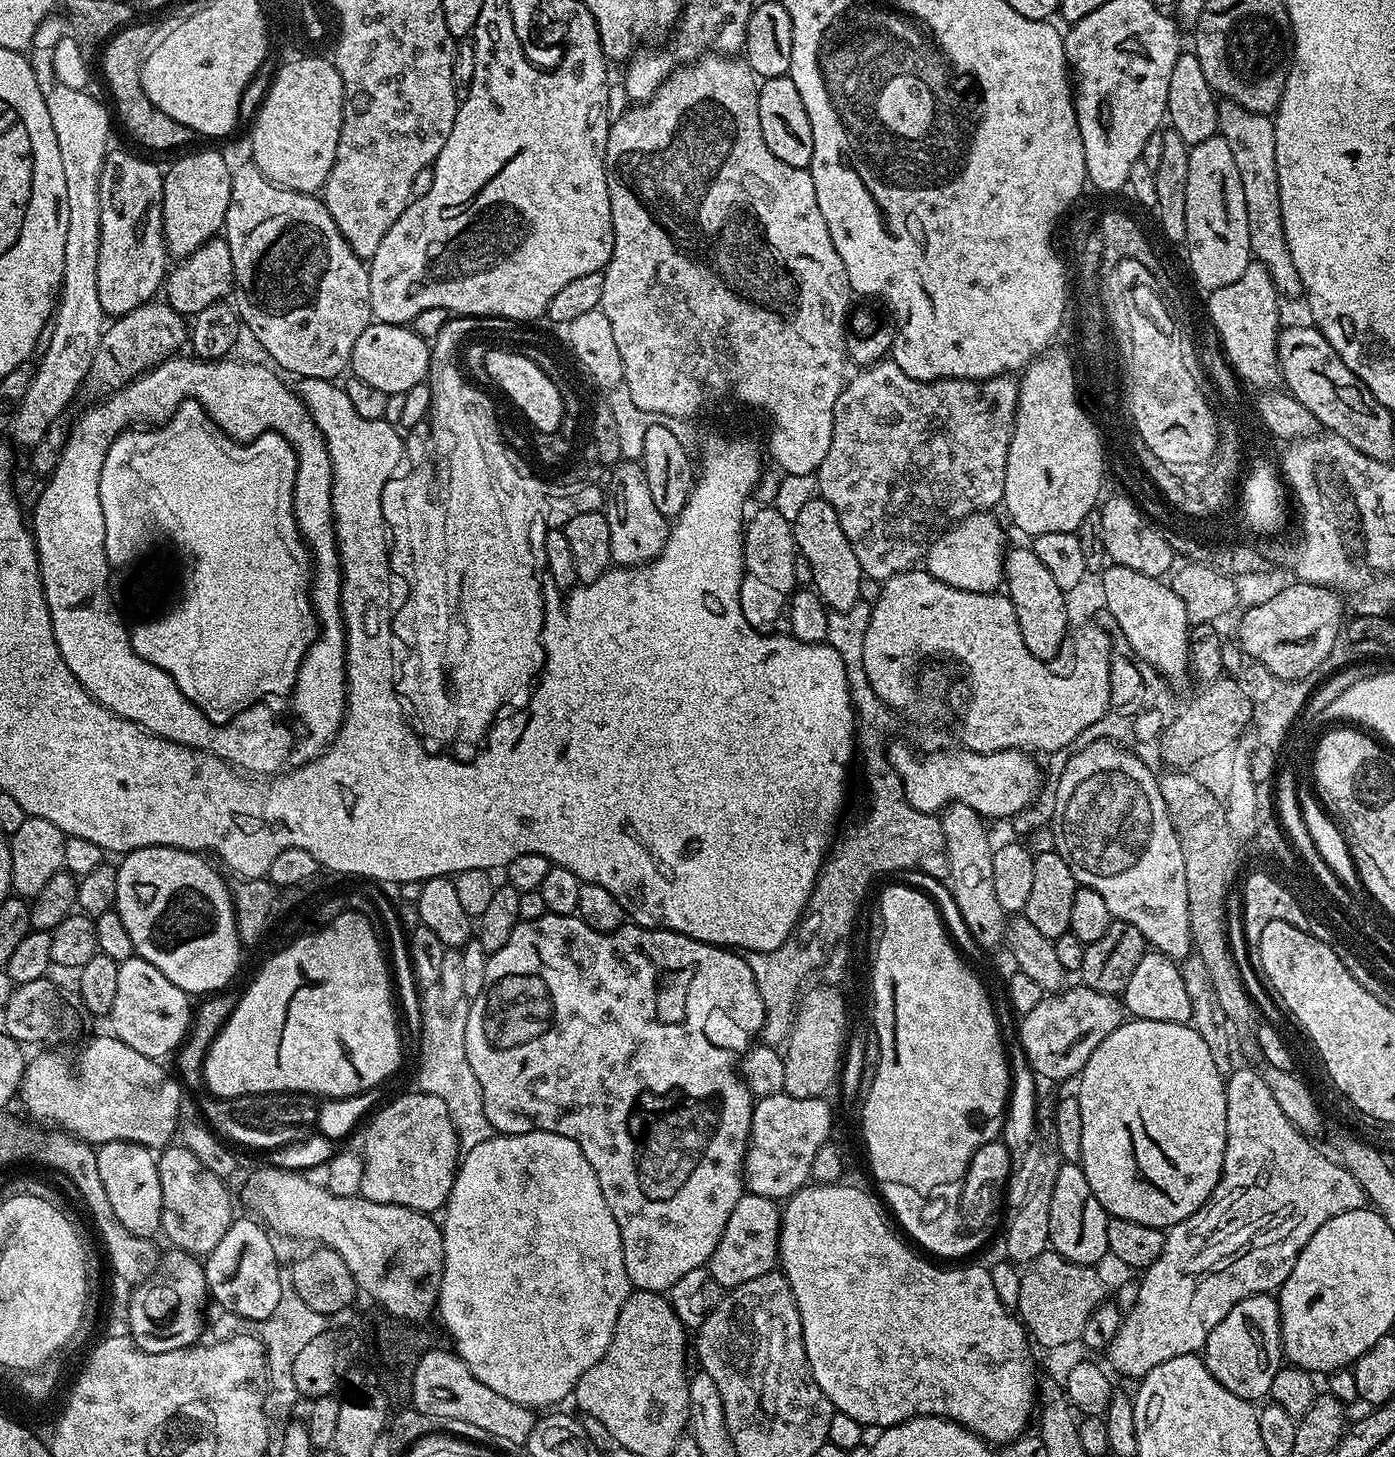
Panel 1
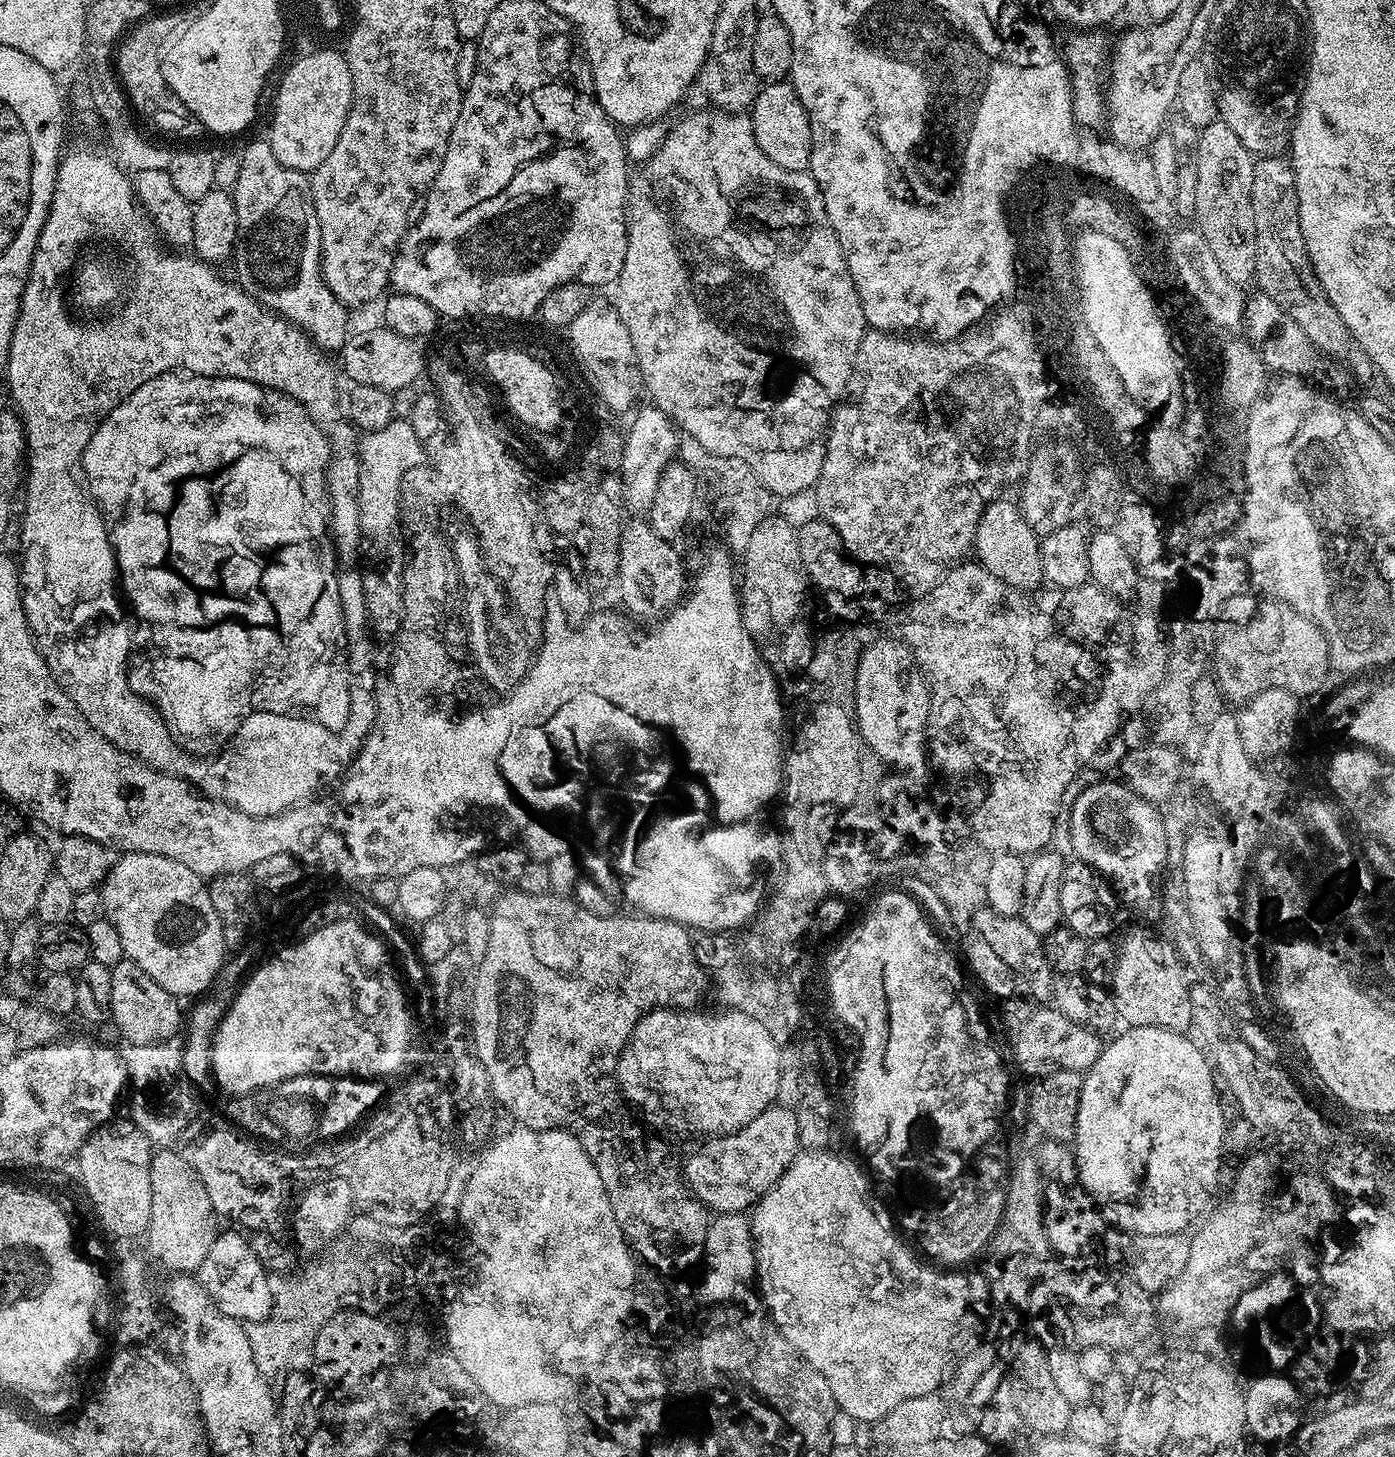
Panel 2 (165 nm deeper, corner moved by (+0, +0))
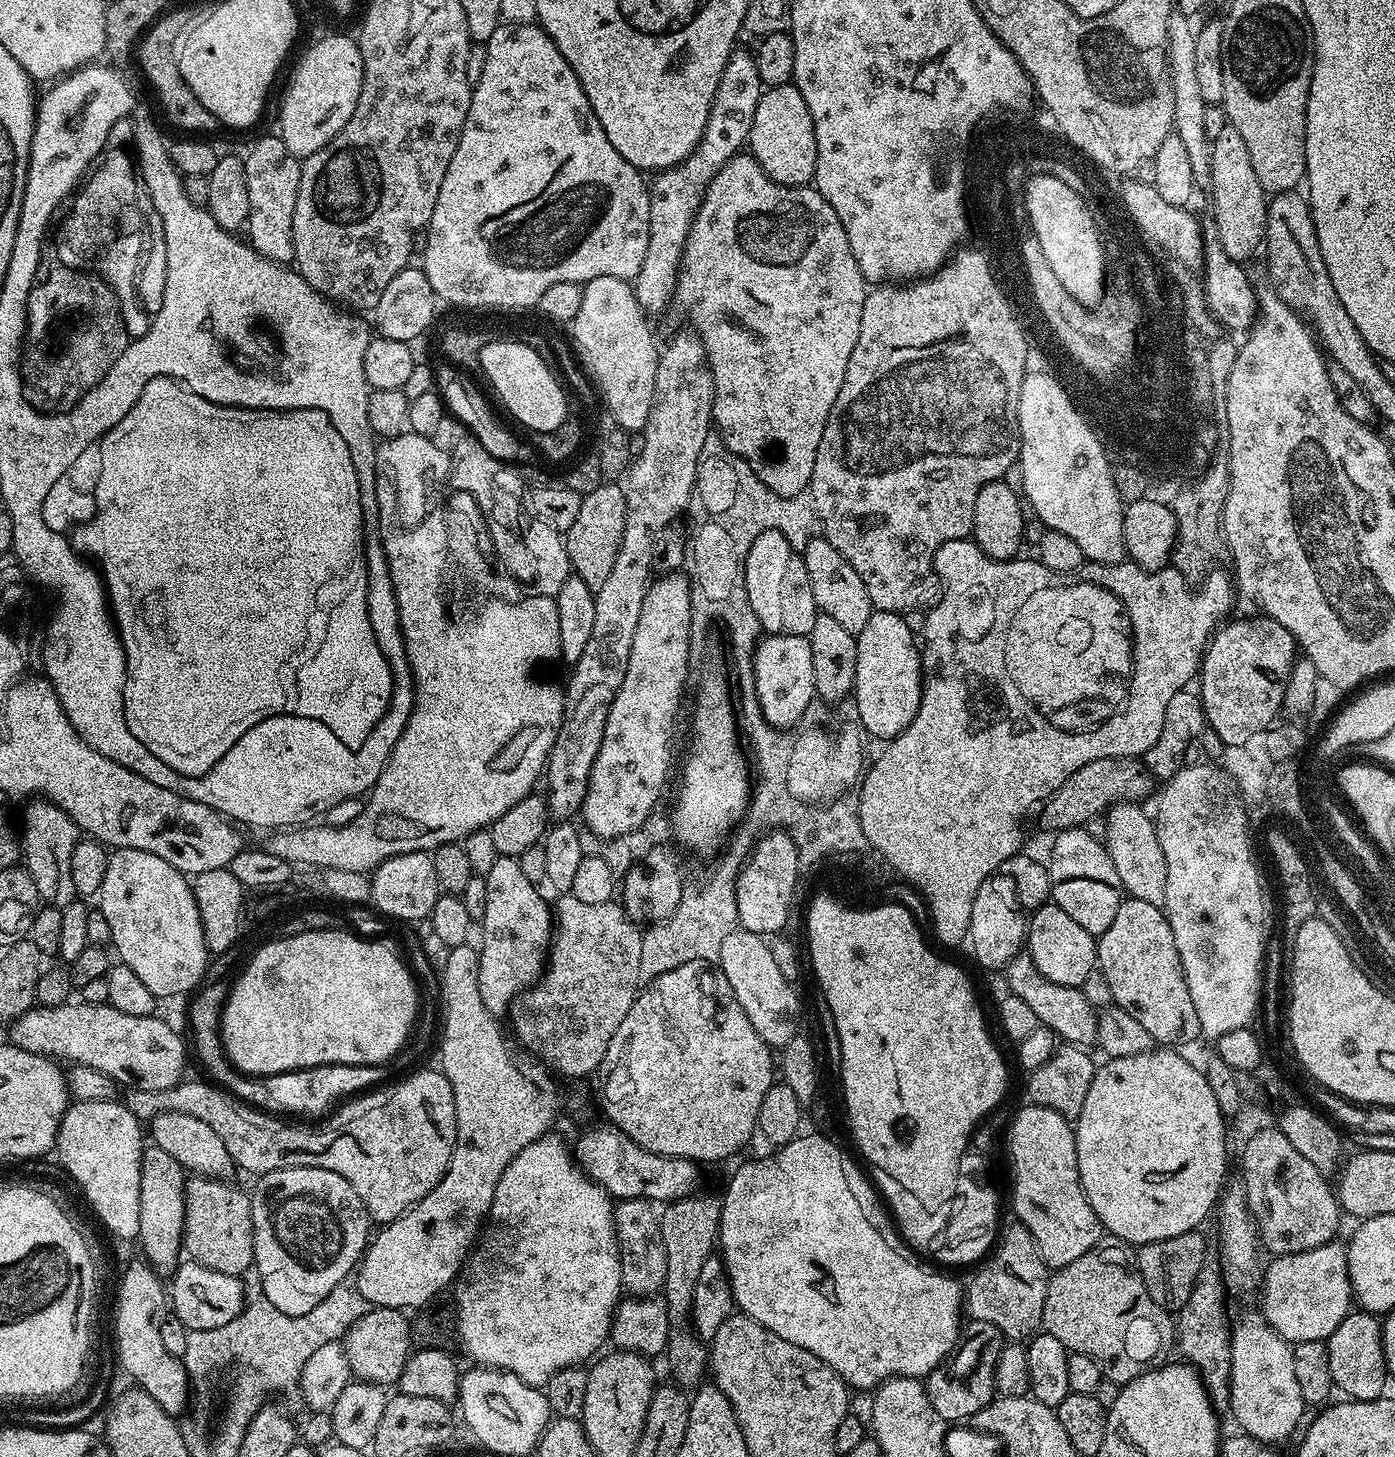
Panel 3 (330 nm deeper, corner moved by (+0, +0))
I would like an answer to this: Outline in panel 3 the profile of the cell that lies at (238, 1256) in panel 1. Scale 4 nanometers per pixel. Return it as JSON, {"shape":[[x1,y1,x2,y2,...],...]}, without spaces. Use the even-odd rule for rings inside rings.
{"shape":[[191,1258,185,1259,171,1273,170,1312,180,1319,188,1331,214,1330,226,1326,226,1322,234,1322,244,1308,244,1286,239,1276,218,1274,218,1270,210,1270]]}

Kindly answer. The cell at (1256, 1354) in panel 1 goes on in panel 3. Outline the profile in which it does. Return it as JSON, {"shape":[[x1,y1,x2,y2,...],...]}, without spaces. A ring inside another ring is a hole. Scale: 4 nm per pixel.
{"shape":[[1331,1242,1301,1253,1273,1255,1268,1260,1262,1315,1269,1326,1293,1346,1315,1340,1327,1341,1328,1336,1338,1330,1338,1322,1353,1311,1348,1249,1338,1243]]}

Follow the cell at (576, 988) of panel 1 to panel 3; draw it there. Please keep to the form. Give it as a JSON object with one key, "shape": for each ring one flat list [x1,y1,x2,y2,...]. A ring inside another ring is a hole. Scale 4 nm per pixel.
{"shape":[[497,855,494,866,490,866,490,870,484,876,484,881,486,882,486,910,484,911,484,918,482,921,482,927,484,927,484,945,479,945,478,951,480,954,480,969,478,970,478,990,482,994,482,1002,486,1006,486,1010,492,1016,497,1018,503,1017,507,1013,508,1009,512,1007,513,1000,516,999,517,995,529,988,533,984,539,981,545,967,546,967,546,953,551,945,552,937,554,935,554,912,550,907,550,904,547,904,544,901,544,896,537,885,530,883,526,874,522,874,520,869,519,859,515,856,502,856]]}

